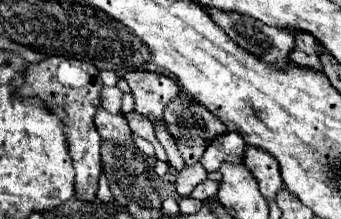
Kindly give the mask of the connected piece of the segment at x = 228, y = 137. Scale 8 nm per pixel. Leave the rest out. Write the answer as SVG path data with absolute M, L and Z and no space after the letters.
M226 132L226 134L222 134L222 136L216 136L216 138L206 146L200 162L202 162L202 166L204 166L208 172L212 172L212 170L218 170L224 160L228 160L228 162L238 162L240 156L244 154L244 148L246 148L246 144L244 144L244 138L242 138L240 134L236 134L236 132Z

